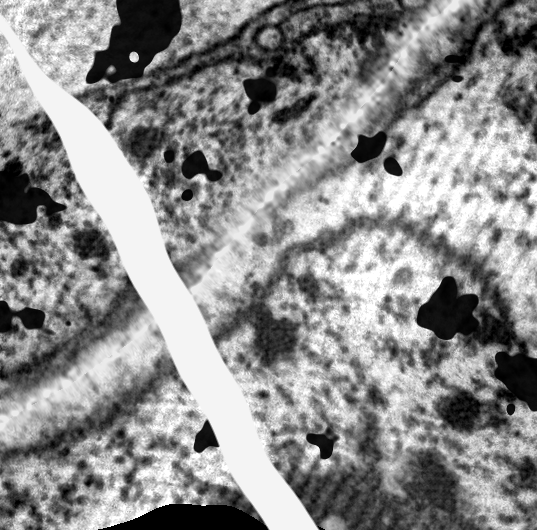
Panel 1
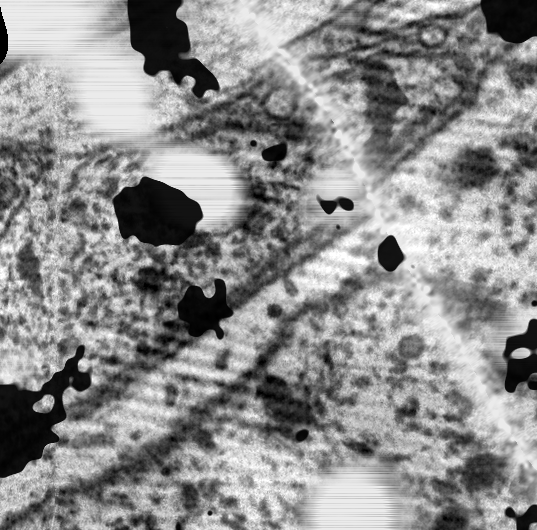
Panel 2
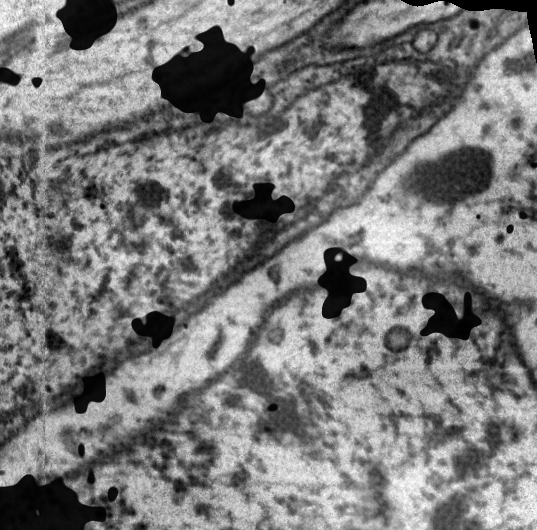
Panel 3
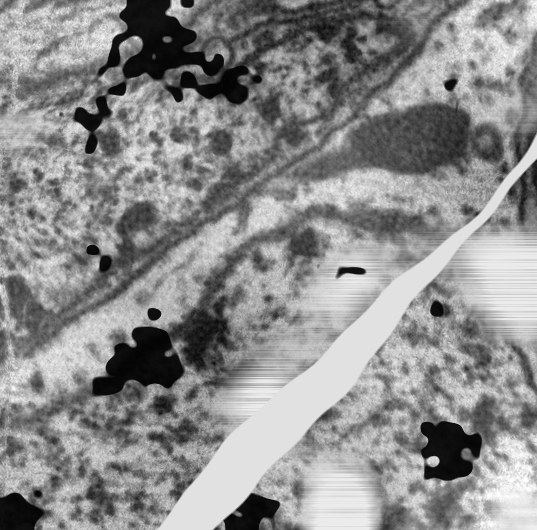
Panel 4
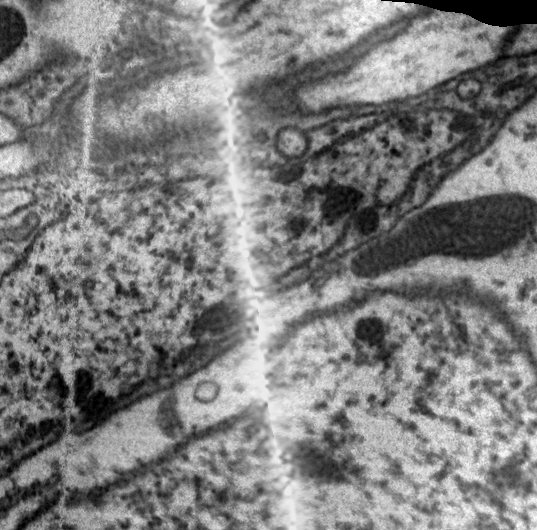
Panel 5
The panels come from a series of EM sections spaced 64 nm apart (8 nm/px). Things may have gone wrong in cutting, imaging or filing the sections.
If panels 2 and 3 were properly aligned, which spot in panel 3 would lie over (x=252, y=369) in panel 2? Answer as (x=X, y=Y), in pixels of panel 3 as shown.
(x=240, y=362)

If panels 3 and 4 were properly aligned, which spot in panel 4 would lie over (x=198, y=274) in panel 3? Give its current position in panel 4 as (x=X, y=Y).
(x=157, y=224)

